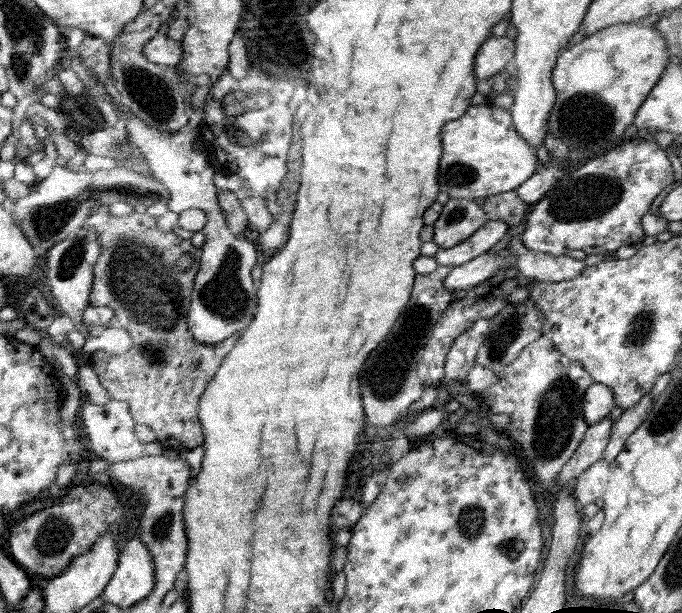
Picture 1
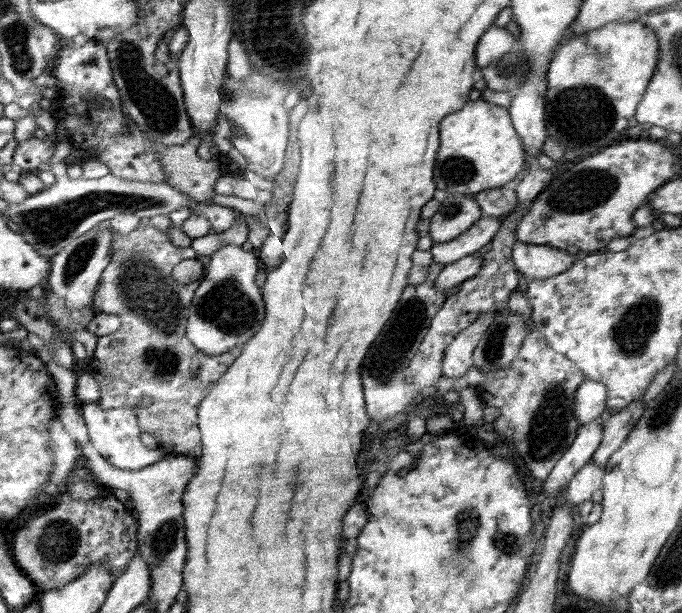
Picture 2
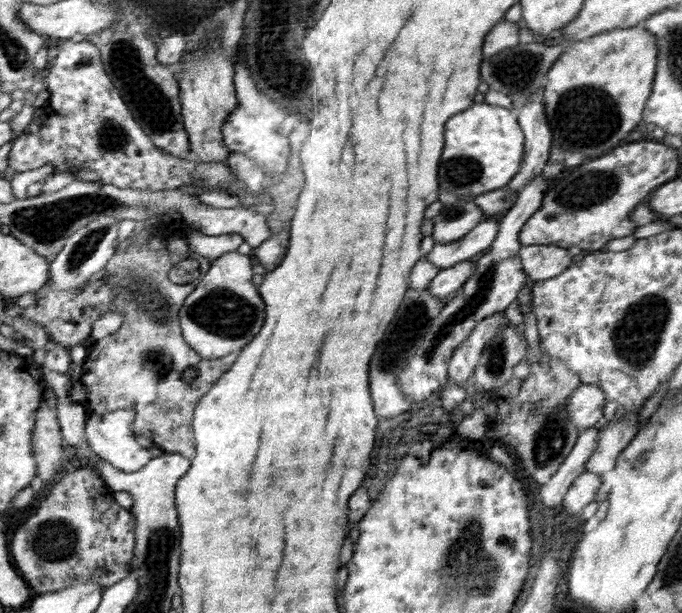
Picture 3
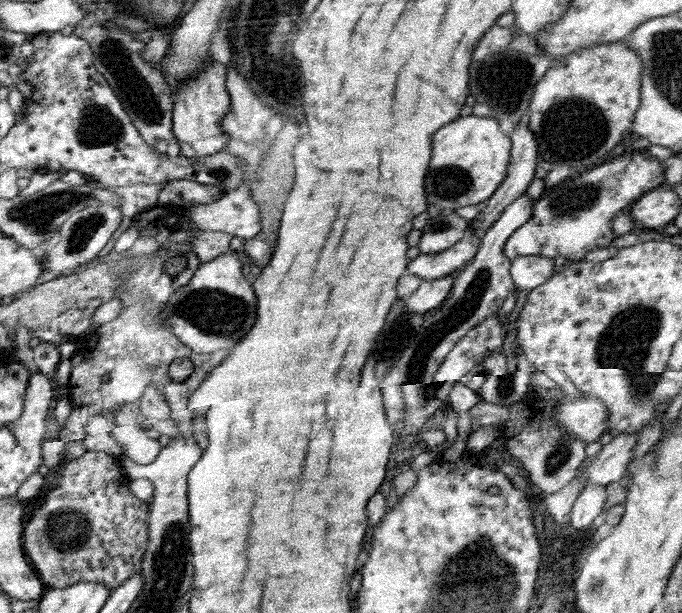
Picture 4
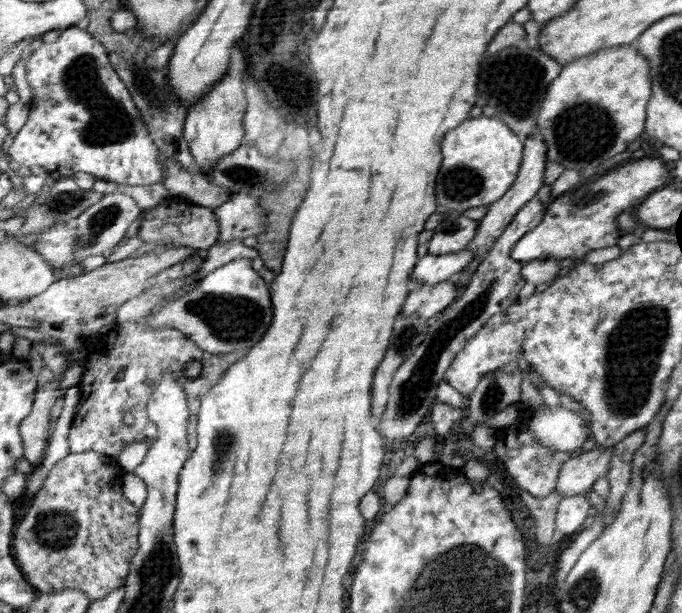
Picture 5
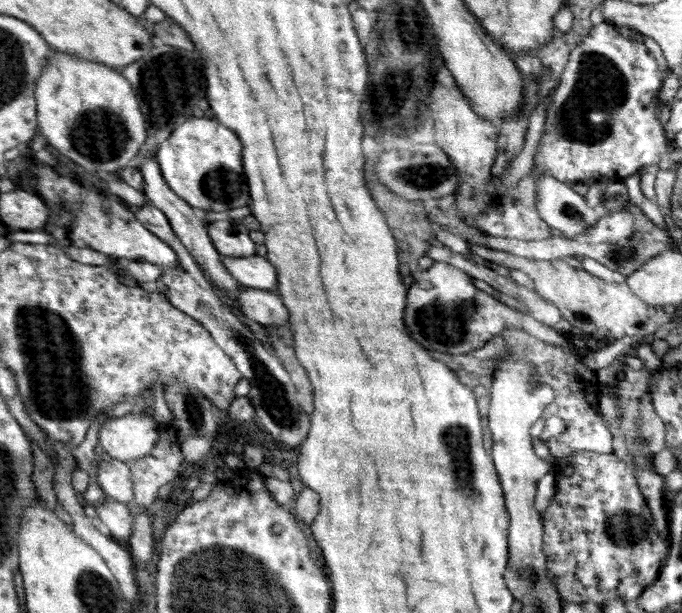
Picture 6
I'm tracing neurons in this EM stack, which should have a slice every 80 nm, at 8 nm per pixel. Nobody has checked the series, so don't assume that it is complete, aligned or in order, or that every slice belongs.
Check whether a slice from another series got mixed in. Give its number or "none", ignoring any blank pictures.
none

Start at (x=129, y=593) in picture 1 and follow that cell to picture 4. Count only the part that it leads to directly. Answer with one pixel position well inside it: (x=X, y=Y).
(x=119, y=604)

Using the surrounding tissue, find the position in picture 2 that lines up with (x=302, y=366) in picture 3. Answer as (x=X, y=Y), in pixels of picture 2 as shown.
(x=304, y=381)

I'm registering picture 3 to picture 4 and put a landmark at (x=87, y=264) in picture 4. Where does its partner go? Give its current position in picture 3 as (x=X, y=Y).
(x=98, y=271)

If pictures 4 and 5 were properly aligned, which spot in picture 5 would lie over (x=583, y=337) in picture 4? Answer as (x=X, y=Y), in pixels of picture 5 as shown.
(x=595, y=336)

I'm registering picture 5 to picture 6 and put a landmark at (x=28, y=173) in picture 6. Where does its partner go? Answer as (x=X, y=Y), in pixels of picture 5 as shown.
(x=653, y=173)

